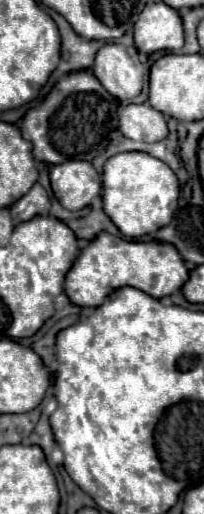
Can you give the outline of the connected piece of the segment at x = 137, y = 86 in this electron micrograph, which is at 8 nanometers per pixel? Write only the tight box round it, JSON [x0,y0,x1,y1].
[92,43,142,101]

